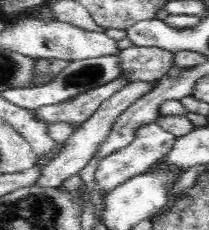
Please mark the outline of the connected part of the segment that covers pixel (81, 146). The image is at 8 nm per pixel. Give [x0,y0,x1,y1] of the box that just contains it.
[36,81,154,188]

